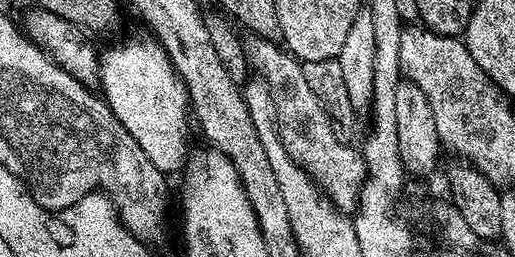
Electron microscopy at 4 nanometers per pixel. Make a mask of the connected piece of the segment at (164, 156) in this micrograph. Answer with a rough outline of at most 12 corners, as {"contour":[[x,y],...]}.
{"contour":[[153,37],[101,51],[100,94],[163,174],[185,167],[190,94]]}

